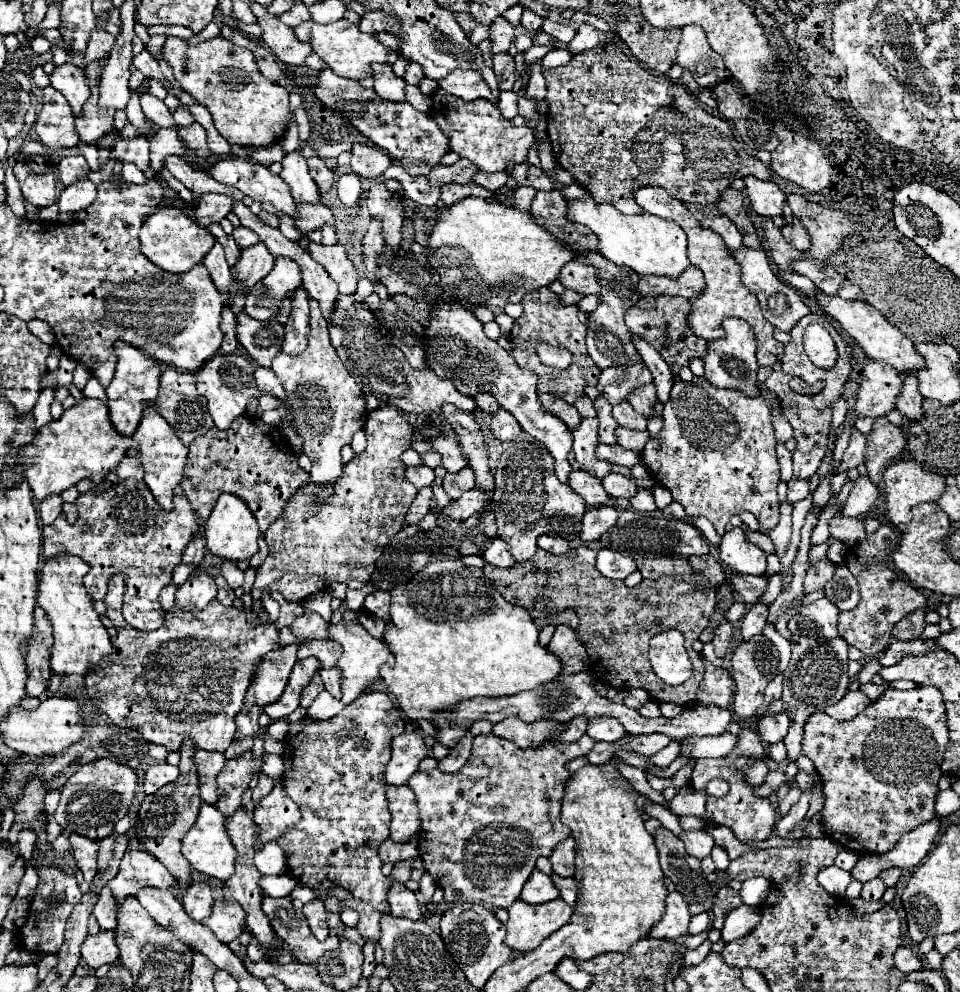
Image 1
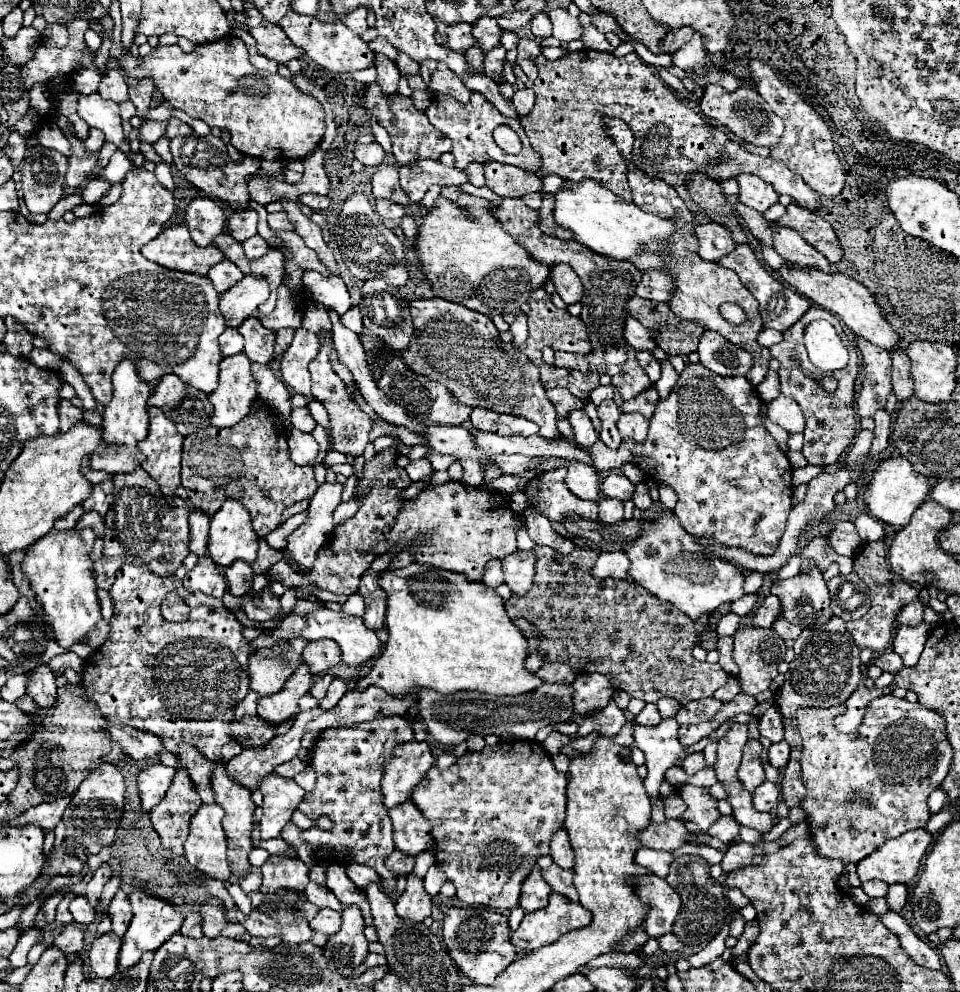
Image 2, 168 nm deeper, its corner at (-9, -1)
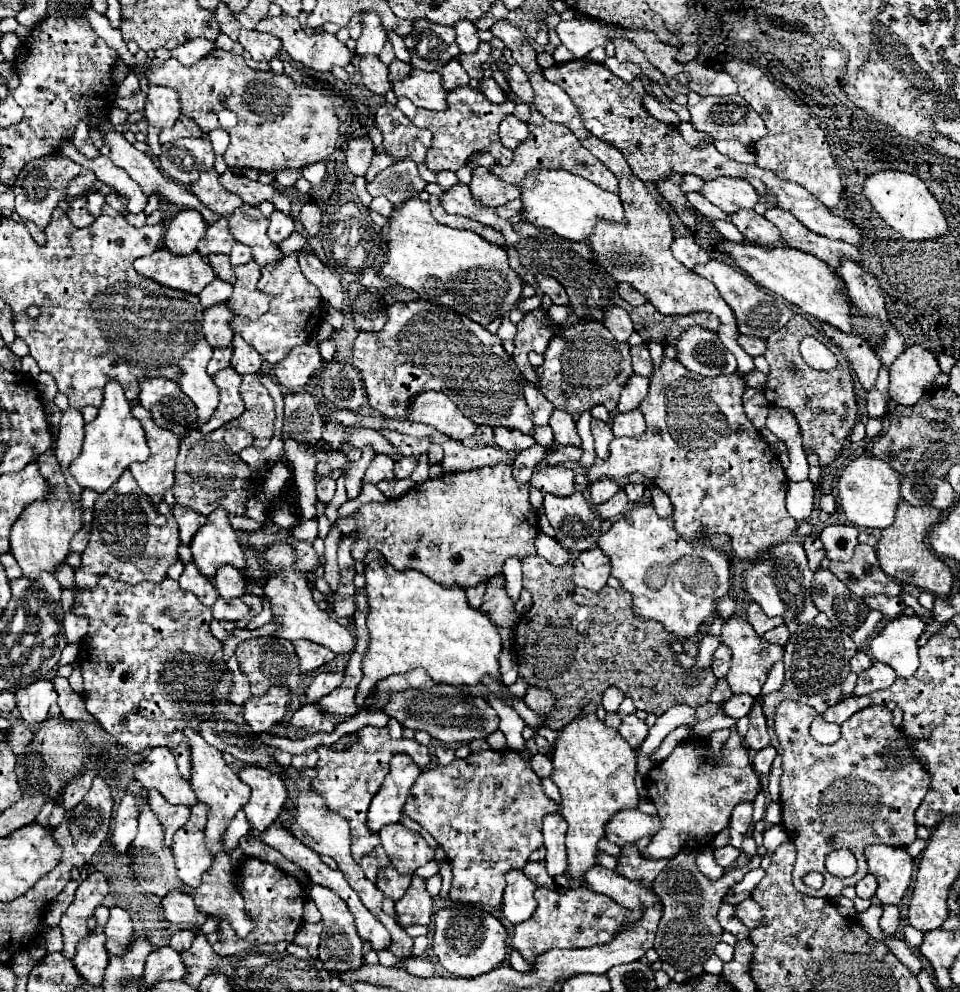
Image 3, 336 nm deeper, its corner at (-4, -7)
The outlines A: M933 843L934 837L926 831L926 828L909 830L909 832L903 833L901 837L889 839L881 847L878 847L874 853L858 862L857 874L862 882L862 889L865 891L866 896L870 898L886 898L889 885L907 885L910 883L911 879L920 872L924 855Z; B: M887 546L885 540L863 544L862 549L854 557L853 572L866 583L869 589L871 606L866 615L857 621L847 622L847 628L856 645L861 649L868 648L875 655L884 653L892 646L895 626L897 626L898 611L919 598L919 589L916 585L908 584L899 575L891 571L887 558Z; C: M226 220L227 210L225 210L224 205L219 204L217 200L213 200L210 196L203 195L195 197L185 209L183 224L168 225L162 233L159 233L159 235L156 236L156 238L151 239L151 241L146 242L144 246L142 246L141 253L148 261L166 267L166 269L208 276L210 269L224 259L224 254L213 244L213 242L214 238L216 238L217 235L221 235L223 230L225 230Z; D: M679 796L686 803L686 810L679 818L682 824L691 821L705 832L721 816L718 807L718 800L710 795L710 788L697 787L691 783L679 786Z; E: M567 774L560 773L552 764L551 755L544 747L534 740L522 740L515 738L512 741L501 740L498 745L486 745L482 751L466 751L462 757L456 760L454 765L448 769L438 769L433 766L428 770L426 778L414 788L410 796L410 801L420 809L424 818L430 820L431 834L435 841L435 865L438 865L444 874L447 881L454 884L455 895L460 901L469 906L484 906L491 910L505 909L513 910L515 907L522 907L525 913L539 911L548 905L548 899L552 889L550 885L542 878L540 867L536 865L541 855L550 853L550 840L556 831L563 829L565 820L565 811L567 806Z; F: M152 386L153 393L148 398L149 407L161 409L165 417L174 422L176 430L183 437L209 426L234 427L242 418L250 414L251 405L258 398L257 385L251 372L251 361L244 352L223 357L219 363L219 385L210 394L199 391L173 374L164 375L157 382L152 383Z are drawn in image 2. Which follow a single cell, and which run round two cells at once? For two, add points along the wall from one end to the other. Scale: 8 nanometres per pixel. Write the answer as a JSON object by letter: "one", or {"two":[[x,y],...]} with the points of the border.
{"A":{"two":[[862,883],[866,880],[879,879],[888,886]]},"B":"one","C":{"two":[[183,224],[191,240],[198,246],[212,244]]},"D":"one","E":{"two":[[535,864],[521,883],[519,905]]},"F":{"two":[[209,394],[208,399],[213,407],[210,420],[211,425]]}}

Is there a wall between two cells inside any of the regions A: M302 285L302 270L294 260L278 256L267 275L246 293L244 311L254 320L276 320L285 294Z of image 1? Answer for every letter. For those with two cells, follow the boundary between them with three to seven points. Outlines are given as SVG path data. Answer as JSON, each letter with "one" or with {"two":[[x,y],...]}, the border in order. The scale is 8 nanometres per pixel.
{"A":"one"}

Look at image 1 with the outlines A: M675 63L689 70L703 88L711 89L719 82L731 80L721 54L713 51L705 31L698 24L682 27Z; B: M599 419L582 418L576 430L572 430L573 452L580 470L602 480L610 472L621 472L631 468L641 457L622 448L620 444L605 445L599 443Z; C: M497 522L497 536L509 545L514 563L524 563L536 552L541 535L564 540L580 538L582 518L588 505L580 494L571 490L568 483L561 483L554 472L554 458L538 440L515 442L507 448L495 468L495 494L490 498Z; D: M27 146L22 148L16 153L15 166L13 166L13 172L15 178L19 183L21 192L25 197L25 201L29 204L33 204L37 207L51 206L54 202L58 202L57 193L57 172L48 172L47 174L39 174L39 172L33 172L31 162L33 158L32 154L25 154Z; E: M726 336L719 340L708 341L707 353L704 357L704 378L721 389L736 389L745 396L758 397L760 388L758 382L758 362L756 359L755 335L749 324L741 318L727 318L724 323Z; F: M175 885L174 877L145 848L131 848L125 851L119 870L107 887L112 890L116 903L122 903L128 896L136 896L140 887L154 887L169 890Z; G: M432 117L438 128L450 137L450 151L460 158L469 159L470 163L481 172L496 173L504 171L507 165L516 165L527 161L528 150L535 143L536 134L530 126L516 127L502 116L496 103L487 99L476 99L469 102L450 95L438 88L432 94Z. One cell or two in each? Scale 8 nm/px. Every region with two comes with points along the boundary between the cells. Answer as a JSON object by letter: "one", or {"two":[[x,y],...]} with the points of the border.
{"A":"one","B":{"two":[[600,445],[596,448],[599,457],[622,466]]},"C":"one","D":"one","E":"one","F":"one","G":"one"}

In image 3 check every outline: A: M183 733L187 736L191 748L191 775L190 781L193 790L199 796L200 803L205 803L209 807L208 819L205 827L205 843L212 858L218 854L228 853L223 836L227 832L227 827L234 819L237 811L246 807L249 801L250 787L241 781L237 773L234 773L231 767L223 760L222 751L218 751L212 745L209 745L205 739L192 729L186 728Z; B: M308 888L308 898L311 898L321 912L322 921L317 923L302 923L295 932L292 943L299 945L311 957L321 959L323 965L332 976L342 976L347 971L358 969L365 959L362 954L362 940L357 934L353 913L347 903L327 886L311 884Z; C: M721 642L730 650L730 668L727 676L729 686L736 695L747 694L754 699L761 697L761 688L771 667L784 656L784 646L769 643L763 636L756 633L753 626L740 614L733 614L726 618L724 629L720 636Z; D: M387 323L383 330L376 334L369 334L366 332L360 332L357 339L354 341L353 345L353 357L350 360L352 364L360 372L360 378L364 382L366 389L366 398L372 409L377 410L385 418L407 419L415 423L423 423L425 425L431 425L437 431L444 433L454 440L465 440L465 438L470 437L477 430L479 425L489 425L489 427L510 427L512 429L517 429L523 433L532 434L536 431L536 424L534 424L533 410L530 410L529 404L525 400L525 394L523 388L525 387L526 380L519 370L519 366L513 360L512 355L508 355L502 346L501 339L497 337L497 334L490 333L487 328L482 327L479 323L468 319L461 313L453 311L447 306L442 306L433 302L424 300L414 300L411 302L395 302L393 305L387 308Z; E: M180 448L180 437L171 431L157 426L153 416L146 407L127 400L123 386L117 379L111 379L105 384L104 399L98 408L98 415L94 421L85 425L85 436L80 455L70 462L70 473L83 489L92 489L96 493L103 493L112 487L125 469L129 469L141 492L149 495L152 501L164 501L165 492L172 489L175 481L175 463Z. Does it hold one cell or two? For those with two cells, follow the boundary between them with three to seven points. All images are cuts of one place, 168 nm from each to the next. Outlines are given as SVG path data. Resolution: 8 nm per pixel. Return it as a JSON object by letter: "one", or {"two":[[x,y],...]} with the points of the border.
{"A":"one","B":{"two":[[322,921],[322,930],[317,949],[318,957]]},"C":"one","D":{"two":[[406,418],[405,406],[408,401],[418,392],[432,389],[444,392],[478,425]]},"E":{"two":[[133,403],[131,414],[142,426],[149,455],[141,462],[133,462],[128,468]]}}

